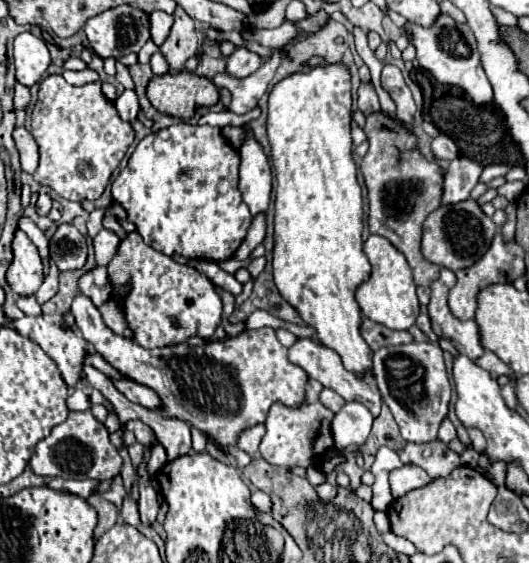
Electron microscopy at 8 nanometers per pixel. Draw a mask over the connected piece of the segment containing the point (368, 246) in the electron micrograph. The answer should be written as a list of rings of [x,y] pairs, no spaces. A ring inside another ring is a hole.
[[[371,235],[363,243],[363,251],[365,251],[367,259],[373,267],[371,277],[355,293],[363,315],[369,317],[375,323],[385,325],[387,329],[397,329],[397,331],[409,329],[411,325],[415,325],[415,319],[421,313],[421,305],[419,305],[417,293],[415,293],[415,283],[413,283],[411,269],[407,267],[407,259],[403,259],[403,253],[399,253],[381,235]]]

